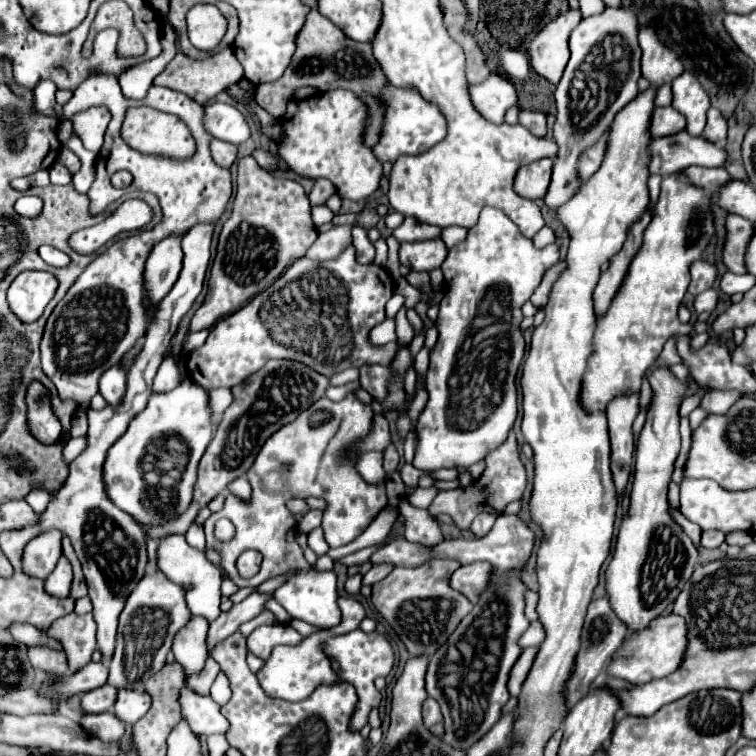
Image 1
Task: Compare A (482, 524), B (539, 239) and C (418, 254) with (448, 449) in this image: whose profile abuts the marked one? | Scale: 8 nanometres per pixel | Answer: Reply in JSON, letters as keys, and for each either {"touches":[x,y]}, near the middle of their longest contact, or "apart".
{"A":"apart","B":{"touches":[538,247]},"C":{"touches":[445,258]}}

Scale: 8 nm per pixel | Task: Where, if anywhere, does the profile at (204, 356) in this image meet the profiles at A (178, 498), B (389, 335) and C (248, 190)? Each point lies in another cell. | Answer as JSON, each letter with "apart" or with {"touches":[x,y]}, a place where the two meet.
{"A":{"touches":[196,382]},"B":{"touches":[371,343]},"C":{"touches":[257,294]}}

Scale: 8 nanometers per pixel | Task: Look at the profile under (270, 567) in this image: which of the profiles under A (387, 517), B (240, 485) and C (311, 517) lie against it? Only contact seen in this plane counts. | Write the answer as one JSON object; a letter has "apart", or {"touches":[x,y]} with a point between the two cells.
{"A":{"touches":[360,534]},"B":{"touches":[240,497]},"C":{"touches":[322,518]}}

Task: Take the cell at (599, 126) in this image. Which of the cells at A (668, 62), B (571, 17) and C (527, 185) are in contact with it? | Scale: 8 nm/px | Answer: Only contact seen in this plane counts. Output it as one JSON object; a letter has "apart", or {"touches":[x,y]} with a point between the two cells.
{"A":{"touches":[641,51]},"B":{"touches":[569,51]},"C":{"touches":[550,179]}}

